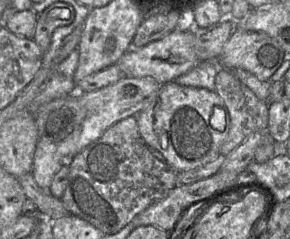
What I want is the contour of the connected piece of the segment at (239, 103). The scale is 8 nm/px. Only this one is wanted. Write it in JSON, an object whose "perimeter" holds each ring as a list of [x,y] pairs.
{"perimeter":[[[219,67],[215,92],[224,101],[230,115],[229,132],[219,148],[220,154],[226,156],[250,134],[267,130],[269,102],[260,100],[225,67]]]}

